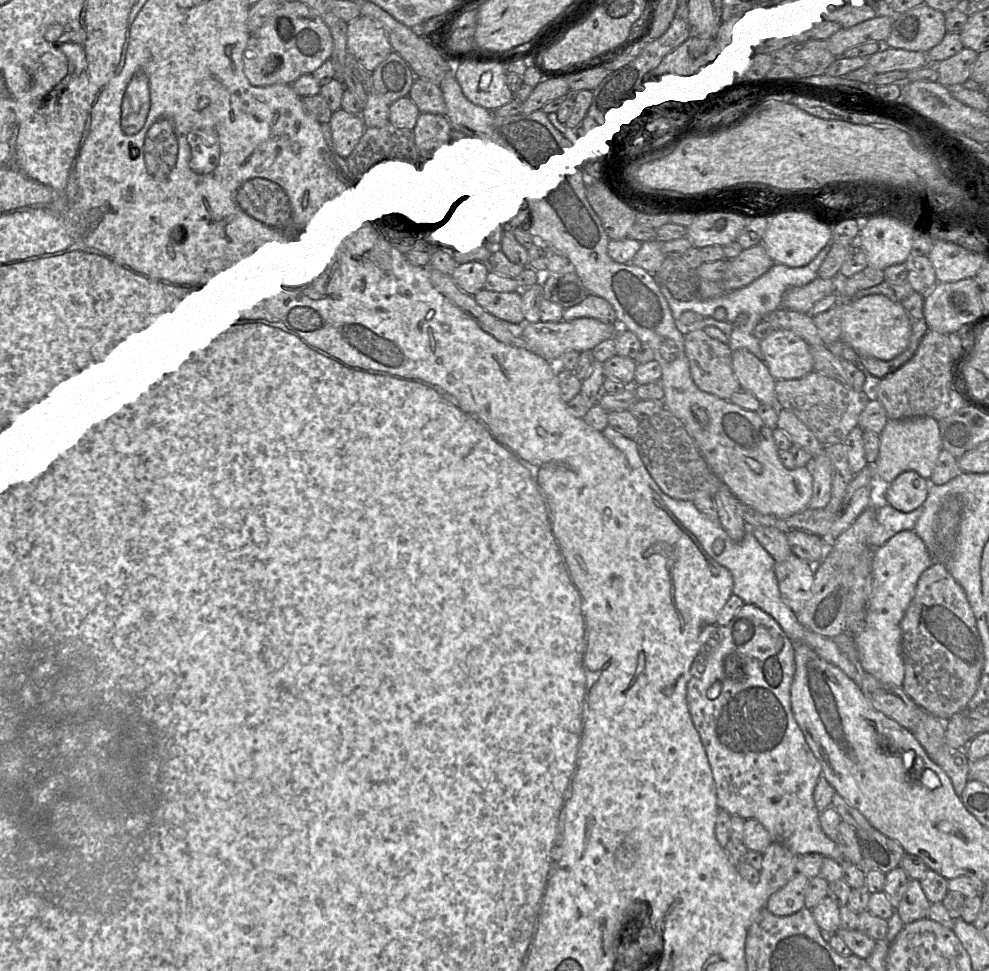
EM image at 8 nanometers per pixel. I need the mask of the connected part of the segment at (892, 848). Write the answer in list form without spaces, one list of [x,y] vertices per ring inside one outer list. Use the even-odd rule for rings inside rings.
[[[874,827],[856,830],[865,870],[878,870],[884,874],[899,866],[905,854],[903,847]]]

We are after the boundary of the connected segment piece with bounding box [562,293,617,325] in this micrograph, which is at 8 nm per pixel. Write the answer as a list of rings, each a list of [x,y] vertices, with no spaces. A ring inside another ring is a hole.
[[[588,293],[580,303],[565,308],[563,320],[571,321],[578,318],[595,318],[604,323],[617,325],[616,313],[612,305],[602,297]]]

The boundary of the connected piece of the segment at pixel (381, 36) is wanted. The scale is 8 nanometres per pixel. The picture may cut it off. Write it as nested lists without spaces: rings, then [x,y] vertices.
[[[364,16],[347,24],[347,52],[372,73],[393,51],[386,32],[379,24]]]

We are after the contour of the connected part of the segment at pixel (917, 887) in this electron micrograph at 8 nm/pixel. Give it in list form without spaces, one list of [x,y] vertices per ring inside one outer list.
[[[909,879],[906,891],[897,905],[896,912],[904,924],[927,918],[930,910],[930,902],[927,900],[920,881]]]

